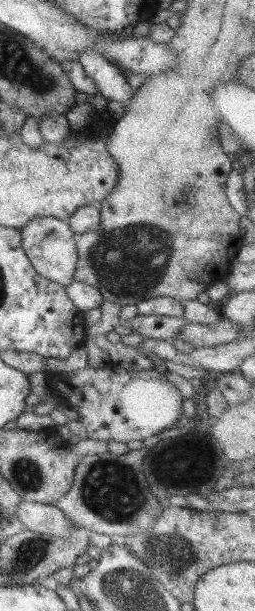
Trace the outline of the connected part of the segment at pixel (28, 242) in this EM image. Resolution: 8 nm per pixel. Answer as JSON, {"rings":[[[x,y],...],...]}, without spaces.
{"rings":[[[34,217],[28,221],[28,225],[20,228],[22,234],[22,248],[34,270],[49,281],[62,285],[70,285],[74,281],[76,263],[78,261],[77,241],[79,234],[74,233],[68,221],[58,219],[58,217]]]}

